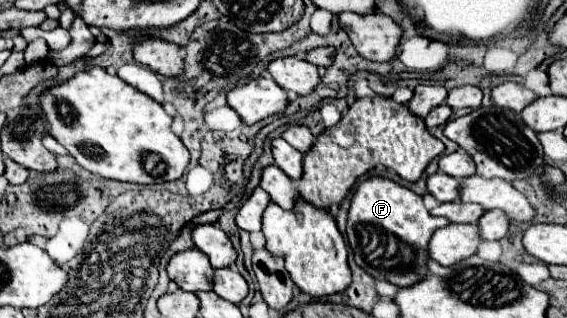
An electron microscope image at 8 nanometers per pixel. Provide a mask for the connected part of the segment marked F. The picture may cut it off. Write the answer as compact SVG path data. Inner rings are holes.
M368 178L352 196L346 234L356 256L354 260L362 270L376 280L386 280L398 288L408 288L424 280L428 274L428 242L438 228L448 224L450 220L432 216L422 198L412 190L386 178Z

